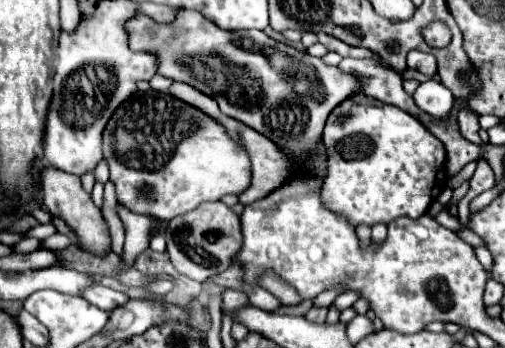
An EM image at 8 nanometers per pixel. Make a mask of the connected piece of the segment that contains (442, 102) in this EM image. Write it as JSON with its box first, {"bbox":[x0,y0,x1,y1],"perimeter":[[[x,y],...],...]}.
{"bbox":[414,79,454,121],"perimeter":[[[436,79],[420,83],[420,87],[414,93],[414,101],[424,113],[440,121],[448,121],[454,109],[454,95],[450,95],[450,91],[442,87],[442,83]]]}

